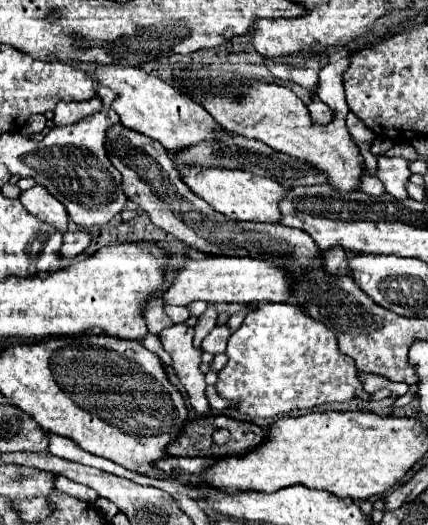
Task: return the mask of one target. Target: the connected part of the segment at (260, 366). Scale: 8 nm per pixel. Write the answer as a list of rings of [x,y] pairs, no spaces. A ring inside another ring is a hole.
[[[262,301],[250,317],[244,319],[240,329],[232,333],[226,349],[228,363],[218,371],[216,391],[220,397],[232,401],[236,411],[250,417],[282,417],[296,409],[312,409],[332,401],[352,401],[356,391],[364,389],[354,361],[338,349],[336,335],[320,321],[312,319],[304,307],[294,303],[268,303]]]

